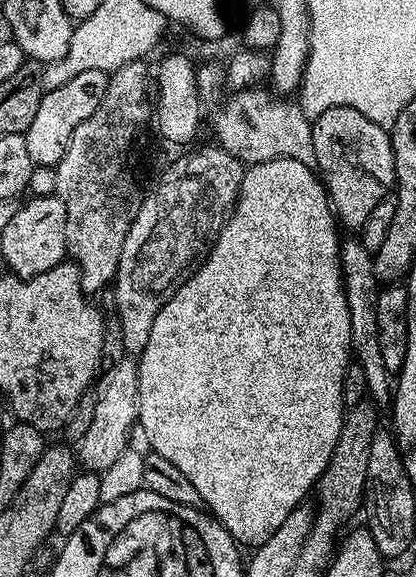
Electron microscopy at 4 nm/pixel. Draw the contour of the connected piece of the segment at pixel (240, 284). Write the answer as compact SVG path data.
M273 159L272 161L264 161L263 163L247 166L242 177L242 184L238 190L238 198L235 199L230 214L226 216L226 223L222 227L222 232L219 233L217 239L213 240L206 258L198 264L194 274L184 281L184 285L180 285L180 289L176 289L176 293L167 301L164 309L160 309L160 313L156 313L156 322L152 324L152 333L148 337L148 345L144 345L142 354L137 356L138 376L140 377L138 423L140 424L140 428L142 427L143 433L146 434L147 441L150 442L149 450L153 454L164 457L167 461L172 461L172 465L176 465L176 469L180 469L180 473L184 473L184 477L188 477L188 482L194 486L196 493L200 493L200 497L202 498L201 506L222 524L222 527L231 535L235 543L239 545L247 543L247 548L250 549L264 545L264 541L268 541L268 537L272 537L272 533L276 533L276 529L280 529L280 525L284 525L288 513L292 513L292 509L300 506L303 500L305 500L302 498L309 491L311 494L315 490L318 480L322 478L324 469L330 464L330 458L336 449L336 441L340 437L344 414L342 382L344 381L346 366L352 362L352 352L350 350L348 301L344 293L344 285L342 284L342 262L340 261L340 238L338 239L338 231L340 232L340 227L336 222L334 208L330 205L330 197L326 193L326 185L316 174L314 167L304 165L304 161L296 161L295 159Z

